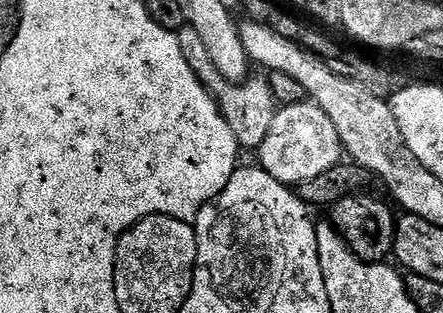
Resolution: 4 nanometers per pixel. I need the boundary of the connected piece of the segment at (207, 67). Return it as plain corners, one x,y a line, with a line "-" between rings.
187,26
177,33
180,50
184,50
184,58
188,58
188,66
192,66
192,70
200,78
202,84
214,95
226,121
232,126
232,134
236,134
239,145
243,149
257,150
264,142
264,138
268,138
268,130
272,127
272,118
279,110
269,79
251,79
249,82
231,84
224,78
224,74
220,74
216,62
212,62
212,58
208,58
208,49
204,47
203,39
200,38
200,34
196,34
194,28

